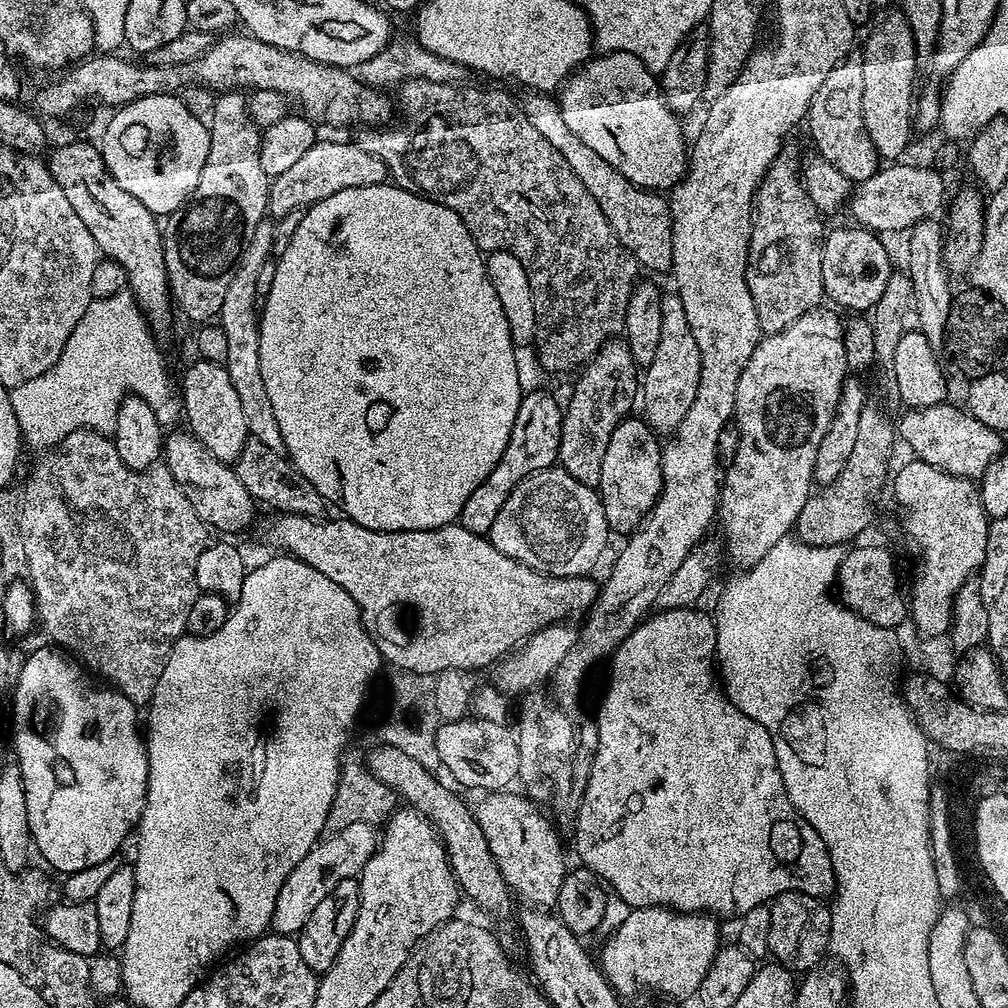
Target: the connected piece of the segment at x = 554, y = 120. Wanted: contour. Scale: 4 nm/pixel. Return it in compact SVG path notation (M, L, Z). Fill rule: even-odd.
M528 94L522 100L522 107L526 118L530 118L530 126L566 158L566 166L574 170L578 182L590 190L594 197L594 202L602 206L602 214L606 214L606 222L614 230L618 242L622 242L628 255L632 256L641 269L649 268L652 272L667 273L672 266L674 258L674 242L672 241L672 210L667 199L663 195L655 194L653 191L639 188L636 184L631 184L606 158L599 157L595 150L590 150L586 142L578 138L578 134L570 131L570 126L566 126L566 121L562 118L562 110L559 103L548 94Z

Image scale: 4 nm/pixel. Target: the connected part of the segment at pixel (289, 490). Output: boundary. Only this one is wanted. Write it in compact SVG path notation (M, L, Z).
M249 440L244 443L242 454L238 454L234 465L238 482L246 486L253 500L261 505L269 504L270 507L276 508L277 513L287 514L290 516L310 516L320 518L325 515L326 502L306 478L293 466L292 461L287 455L270 450L270 446L262 446L262 442Z

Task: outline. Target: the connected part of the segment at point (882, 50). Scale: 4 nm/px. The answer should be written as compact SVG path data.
M895 10L872 33L868 36L868 41L864 44L862 55L862 78L865 88L862 90L862 114L866 122L866 130L876 147L876 155L881 161L896 162L908 148L908 142L914 133L914 97L917 95L916 88L916 60L918 53L914 34L906 22L903 11Z

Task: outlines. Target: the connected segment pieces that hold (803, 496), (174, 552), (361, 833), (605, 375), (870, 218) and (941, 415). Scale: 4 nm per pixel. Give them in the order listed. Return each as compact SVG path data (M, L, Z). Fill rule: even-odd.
M812 309L798 318L786 328L785 331L773 332L765 335L746 364L746 369L742 370L742 375L738 380L738 389L735 395L734 426L739 430L739 444L737 457L734 462L725 469L724 477L721 483L720 506L718 509L718 528L724 531L723 551L737 564L737 569L747 570L757 564L772 549L779 540L785 539L795 529L796 519L802 513L802 508L812 495L814 486L813 468L814 459L822 438L826 435L826 430L830 430L830 422L836 413L836 406L842 399L846 377L850 369L847 364L847 354L843 346L844 327L842 320L835 316L837 313L824 312L825 310Z
M79 428L77 432L68 435L57 447L45 451L41 456L44 457L33 466L28 481L23 481L22 487L26 492L26 498L18 504L20 508L18 527L22 542L26 546L28 563L26 576L30 581L32 597L36 599L36 615L39 623L41 625L44 623L44 628L48 631L49 638L53 640L51 641L53 645L61 644L56 646L61 649L69 648L73 652L71 655L85 669L93 668L104 679L101 681L107 682L117 692L122 693L131 704L147 705L154 694L154 686L158 686L158 678L162 678L162 666L166 666L166 658L170 658L172 645L188 632L190 606L194 606L198 595L196 567L202 550L206 550L209 546L210 529L202 522L202 518L198 518L198 514L194 514L194 506L190 506L178 482L174 482L167 464L157 462L147 472L136 472L132 468L127 468L122 458L118 458L115 443L103 432L93 432L91 428Z
M354 822L328 835L308 851L306 858L302 858L294 870L290 870L286 882L282 882L282 890L278 890L271 927L281 936L295 937L300 933L310 914L314 914L314 906L318 906L318 902L322 902L322 898L326 898L326 894L338 886L338 882L359 877L378 847L377 829L366 822Z
M613 338L597 352L593 360L588 361L576 378L568 404L566 400L562 408L564 417L558 464L565 472L578 478L578 482L596 486L602 474L602 457L606 455L606 446L610 446L610 434L614 434L623 420L629 419L631 412L628 411L635 404L637 407L642 376L627 343L623 339Z
M896 162L891 166L881 167L871 173L853 191L850 197L850 209L857 225L867 228L870 232L885 234L884 232L907 233L916 223L930 219L937 215L936 211L943 209L945 178L936 168L927 166L919 168L916 164Z
M951 402L943 404L935 404L930 408L913 408L905 411L905 416L898 420L898 436L904 444L909 448L911 455L924 465L930 468L937 468L944 471L948 475L954 475L958 478L969 481L979 481L988 473L989 466L995 460L1000 459L1005 451L1005 437L999 432L995 432L990 426L982 426L982 422L978 422L978 418L974 418L963 407L955 408Z

